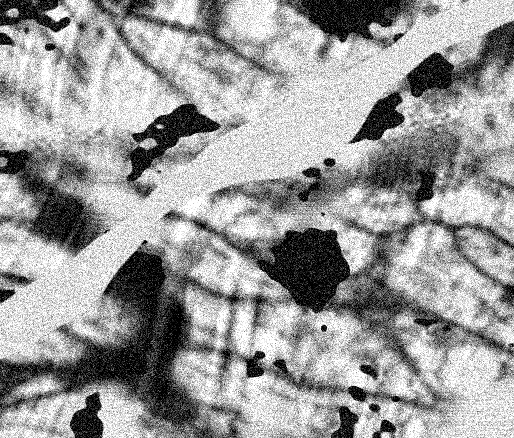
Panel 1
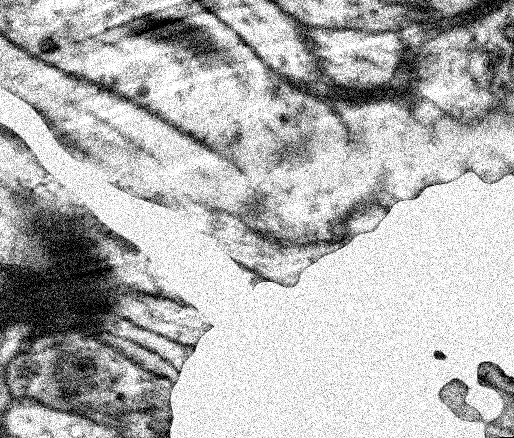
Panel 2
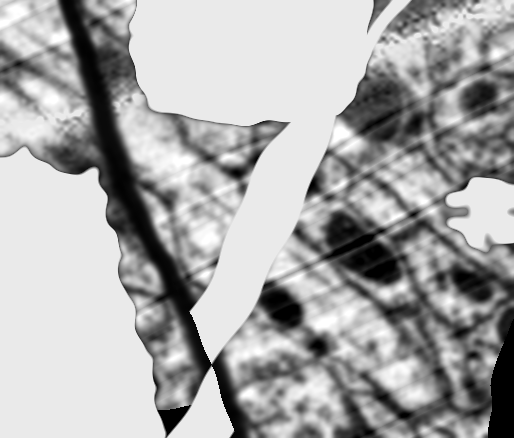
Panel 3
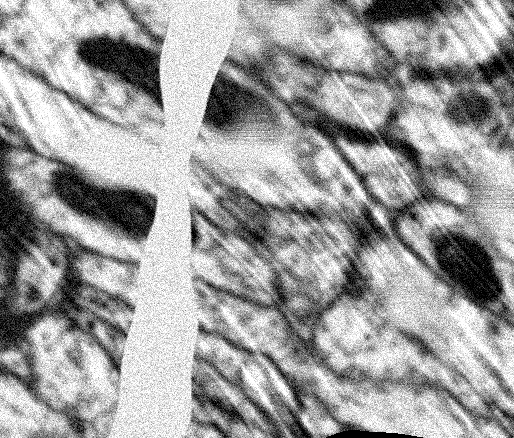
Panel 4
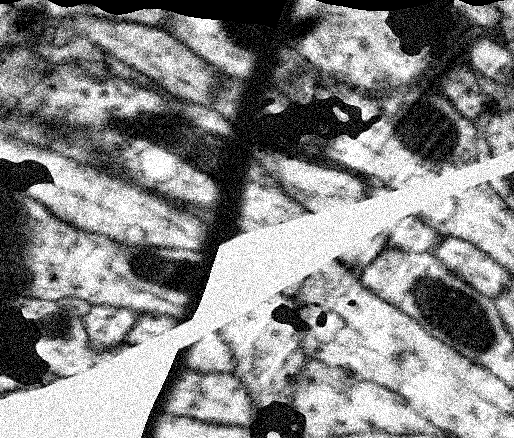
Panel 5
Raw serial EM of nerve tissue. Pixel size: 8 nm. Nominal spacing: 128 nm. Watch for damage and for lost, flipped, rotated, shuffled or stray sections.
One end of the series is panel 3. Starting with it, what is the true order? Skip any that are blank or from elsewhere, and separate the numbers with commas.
3, 5, 4, 2, 1

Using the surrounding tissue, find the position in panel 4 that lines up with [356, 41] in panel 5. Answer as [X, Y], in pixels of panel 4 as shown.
[419, 25]

